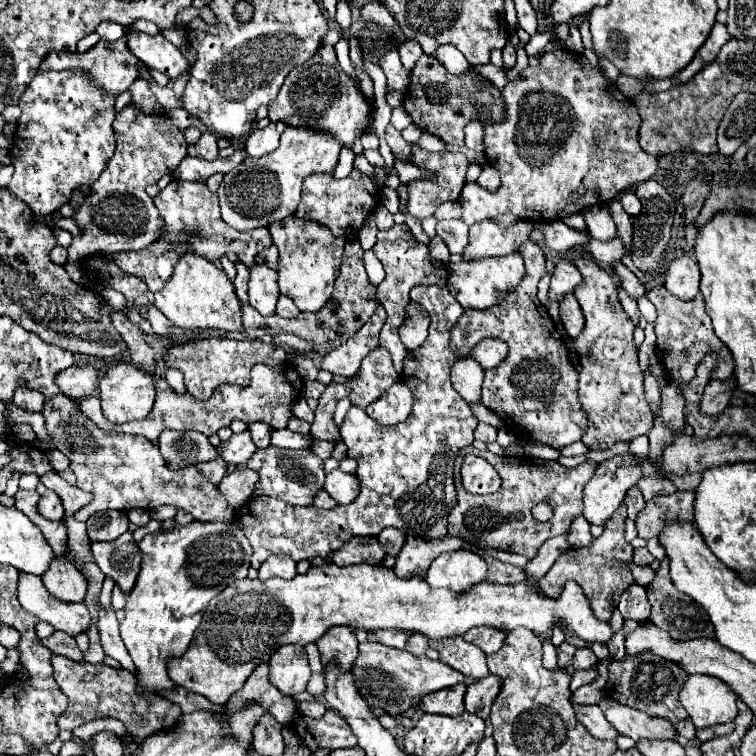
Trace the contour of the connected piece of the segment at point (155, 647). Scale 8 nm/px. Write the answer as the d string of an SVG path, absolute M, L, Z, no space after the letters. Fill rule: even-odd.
M191 522L173 530L147 534L139 548L143 552L137 582L127 598L121 638L135 662L137 680L143 690L157 692L173 688L167 676L167 658L181 656L201 622L201 616L221 590L239 578L247 578L253 554L243 530L225 522Z

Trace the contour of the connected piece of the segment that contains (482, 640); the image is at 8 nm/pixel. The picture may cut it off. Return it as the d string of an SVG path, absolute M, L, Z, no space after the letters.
M479 626L479 628L471 628L469 632L465 632L465 640L471 644L477 644L485 654L493 654L501 648L501 644L505 642L507 632L499 630L499 628L487 628L487 626Z

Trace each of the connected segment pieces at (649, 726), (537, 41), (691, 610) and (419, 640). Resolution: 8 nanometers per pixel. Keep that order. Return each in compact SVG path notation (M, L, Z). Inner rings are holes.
M603 698L599 702L599 708L619 734L629 736L635 742L641 738L657 738L657 740L675 738L675 730L671 728L669 720L647 716L645 712L623 706L611 698Z
M533 34L531 40L525 44L527 56L537 56L537 54L541 54L551 38L553 38L553 34Z
M667 556L661 560L661 566L657 570L655 580L647 586L647 596L649 596L649 602L651 602L649 620L655 626L665 628L673 640L693 640L693 638L713 638L715 636L707 612L703 612L703 608L699 608L699 604L695 600L691 600L687 594L679 592L675 588L675 584L671 582L669 558Z
M413 634L413 636L409 638L407 646L405 646L405 650L411 652L413 656L425 656L427 648L429 648L429 638L423 636L423 634Z

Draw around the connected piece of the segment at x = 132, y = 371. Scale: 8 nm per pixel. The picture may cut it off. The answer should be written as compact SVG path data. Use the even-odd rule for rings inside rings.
M115 364L111 366L105 376L99 380L99 398L103 406L103 416L115 424L131 422L131 420L141 420L145 418L155 402L155 384L153 376L145 374L143 370L135 368L133 364Z

